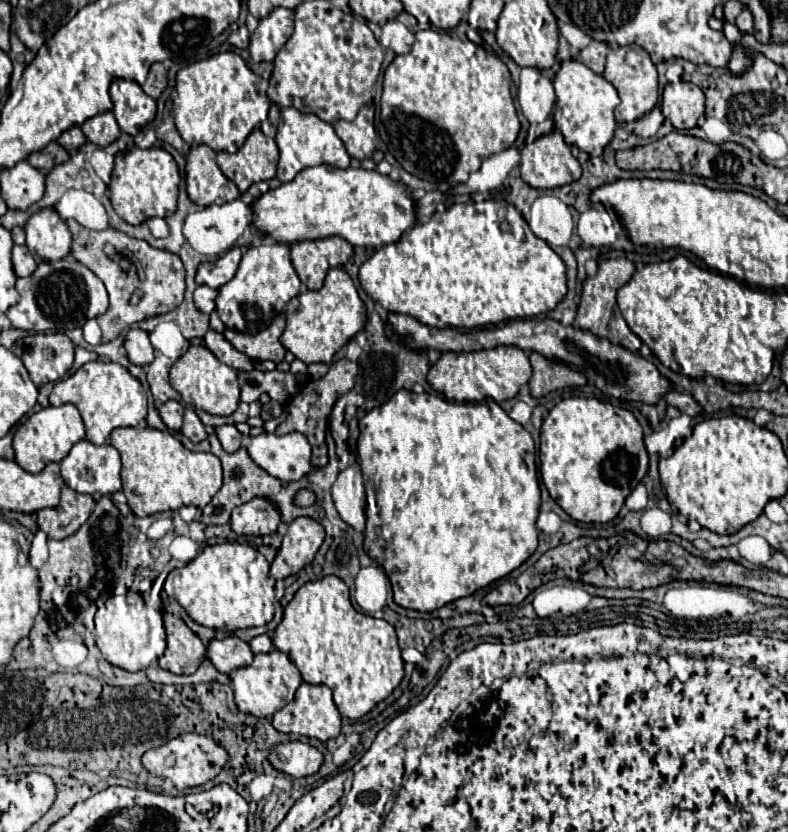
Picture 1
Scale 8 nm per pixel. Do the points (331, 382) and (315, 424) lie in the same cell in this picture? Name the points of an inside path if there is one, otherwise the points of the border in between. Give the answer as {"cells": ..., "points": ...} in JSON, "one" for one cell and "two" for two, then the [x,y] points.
{"cells":"one","points":[[322,404]]}

